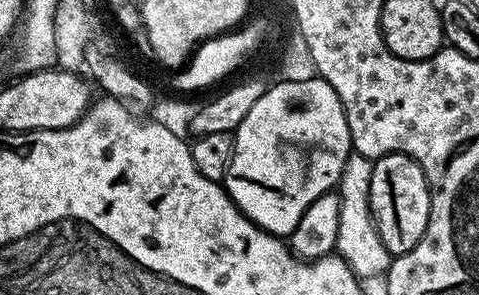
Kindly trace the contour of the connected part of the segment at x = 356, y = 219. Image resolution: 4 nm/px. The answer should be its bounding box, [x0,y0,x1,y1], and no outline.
[336,151,391,279]

